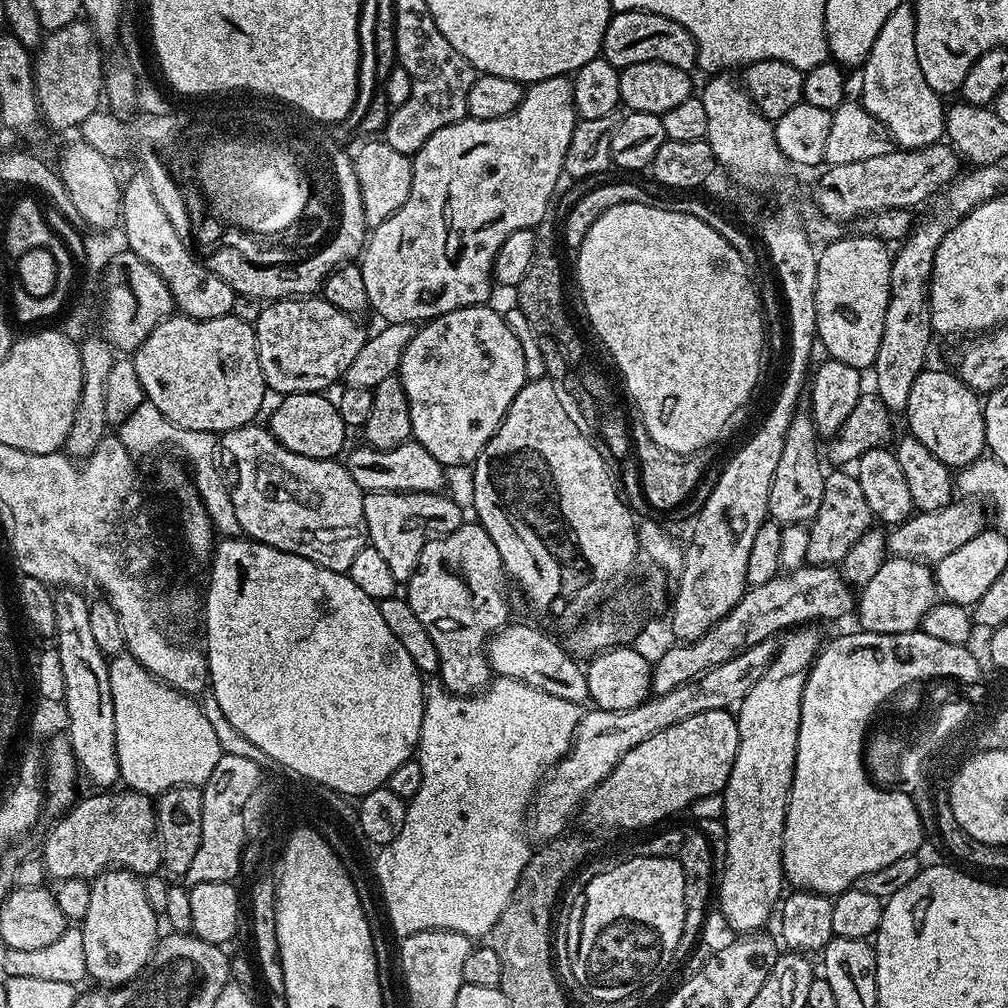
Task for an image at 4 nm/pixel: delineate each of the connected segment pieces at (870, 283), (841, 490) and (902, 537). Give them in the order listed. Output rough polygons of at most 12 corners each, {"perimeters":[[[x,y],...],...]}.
{"perimeters":[[[844,234],[816,258],[816,334],[868,370],[882,346],[893,253]],[[829,471],[808,564],[836,566],[873,527],[855,475]],[[957,499],[887,533],[887,551],[935,566],[985,531],[985,505]]]}

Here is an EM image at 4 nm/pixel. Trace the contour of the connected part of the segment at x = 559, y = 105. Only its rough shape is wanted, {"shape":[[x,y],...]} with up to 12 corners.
{"shape":[[527,85],[412,157],[359,257],[389,324],[484,304],[510,234],[545,223],[578,123]]}

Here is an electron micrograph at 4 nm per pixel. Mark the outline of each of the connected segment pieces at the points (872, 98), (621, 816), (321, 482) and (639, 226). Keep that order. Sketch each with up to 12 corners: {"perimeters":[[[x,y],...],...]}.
{"perimeters":[[[901,2],[859,69],[859,103],[893,145],[945,139],[946,104]],[[706,710],[634,746],[578,812],[648,828],[723,793],[736,716]],[[256,422],[225,432],[245,537],[347,572],[365,493]],[[630,202],[575,249],[650,438],[691,456],[760,380],[741,249]]]}

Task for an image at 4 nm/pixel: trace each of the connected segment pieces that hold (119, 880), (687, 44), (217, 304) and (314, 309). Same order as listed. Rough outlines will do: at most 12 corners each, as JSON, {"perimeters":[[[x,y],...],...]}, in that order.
{"perimeters":[[[122,868],[91,881],[86,972],[124,984],[156,951],[158,914]],[[653,12],[615,13],[602,58],[619,69],[697,67],[690,30]],[[143,174],[122,188],[127,251],[195,320],[231,313],[236,291],[194,255]],[[319,295],[265,303],[254,325],[265,385],[328,390],[364,345]]]}

